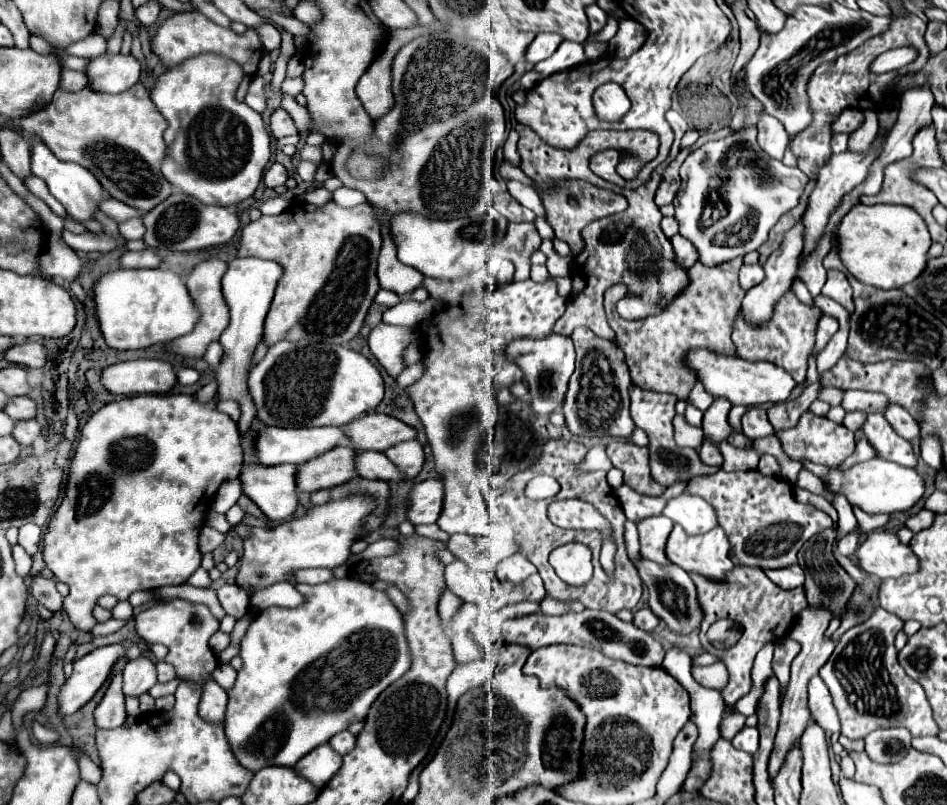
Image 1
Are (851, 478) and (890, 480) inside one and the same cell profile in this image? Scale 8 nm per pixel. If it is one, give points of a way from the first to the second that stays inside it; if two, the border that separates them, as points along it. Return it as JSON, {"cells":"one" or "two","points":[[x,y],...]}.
{"cells":"one","points":[[858,470]]}

